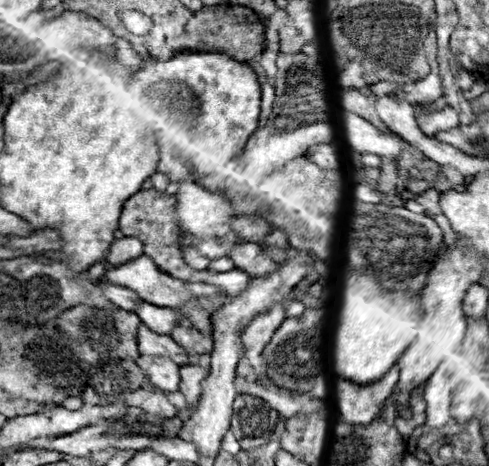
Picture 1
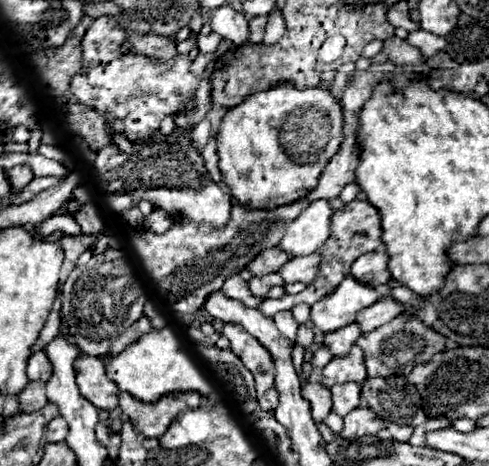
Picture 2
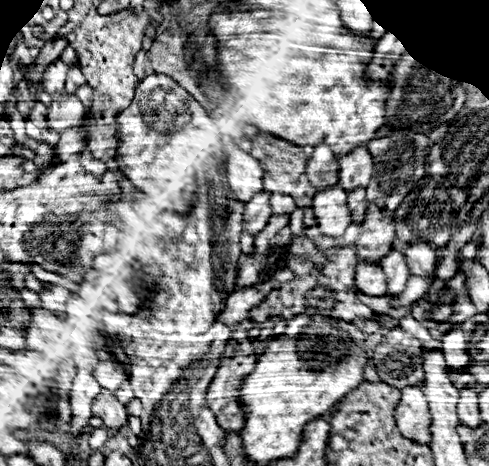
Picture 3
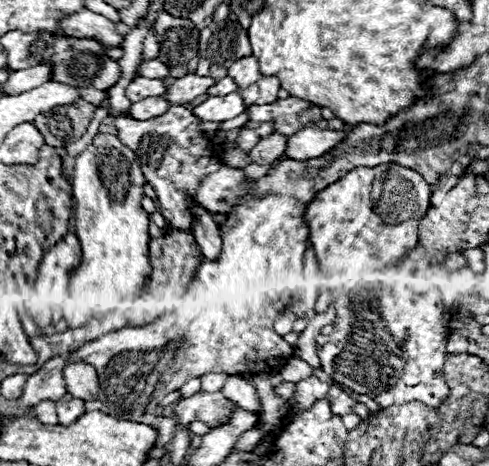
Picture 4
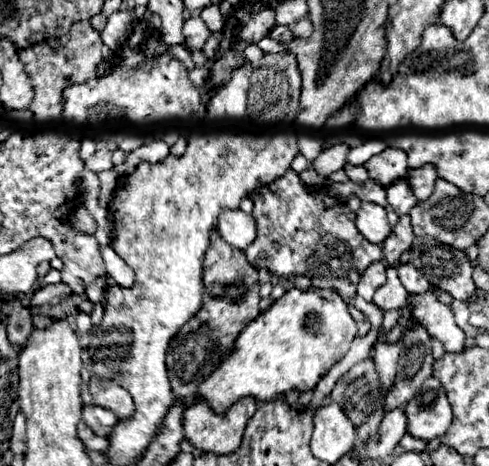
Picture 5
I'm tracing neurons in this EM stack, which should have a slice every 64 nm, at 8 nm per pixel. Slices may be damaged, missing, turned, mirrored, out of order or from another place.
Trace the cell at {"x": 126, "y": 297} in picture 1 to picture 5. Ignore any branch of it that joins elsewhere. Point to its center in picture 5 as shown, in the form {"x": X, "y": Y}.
{"x": 422, "y": 179}

